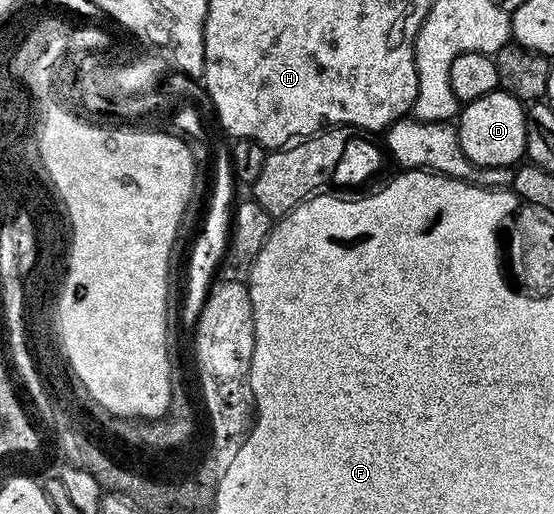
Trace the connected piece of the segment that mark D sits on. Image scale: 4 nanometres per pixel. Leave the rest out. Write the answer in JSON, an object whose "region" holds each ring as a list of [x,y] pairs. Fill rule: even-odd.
{"region":[[[496,91],[481,95],[481,99],[466,102],[457,118],[459,142],[474,165],[485,167],[515,167],[524,160],[527,151],[527,115],[524,102],[513,95]]]}

